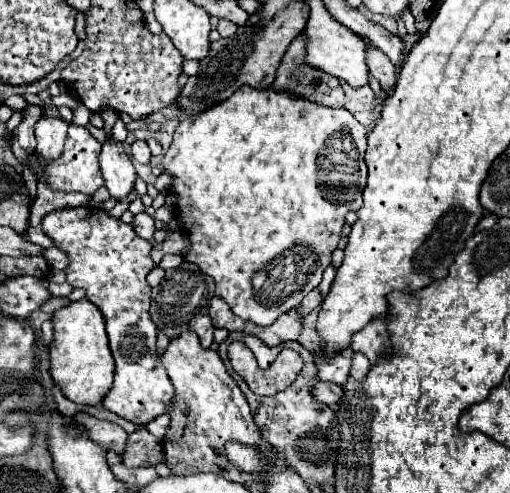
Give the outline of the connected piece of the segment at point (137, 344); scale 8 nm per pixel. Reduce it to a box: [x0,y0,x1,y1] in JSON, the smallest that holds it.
[43,205,175,425]

